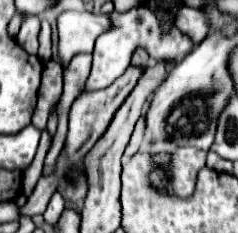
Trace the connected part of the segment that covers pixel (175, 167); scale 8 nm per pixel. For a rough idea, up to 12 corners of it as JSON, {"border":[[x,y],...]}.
{"border":[[200,148],[172,152],[168,192],[190,196],[206,166]]}

